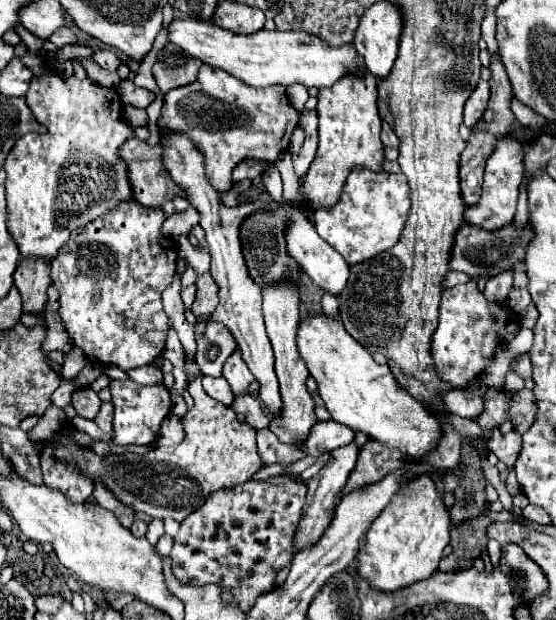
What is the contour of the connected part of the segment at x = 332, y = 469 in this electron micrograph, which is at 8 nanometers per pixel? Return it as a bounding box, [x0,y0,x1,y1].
[293,441,359,553]

